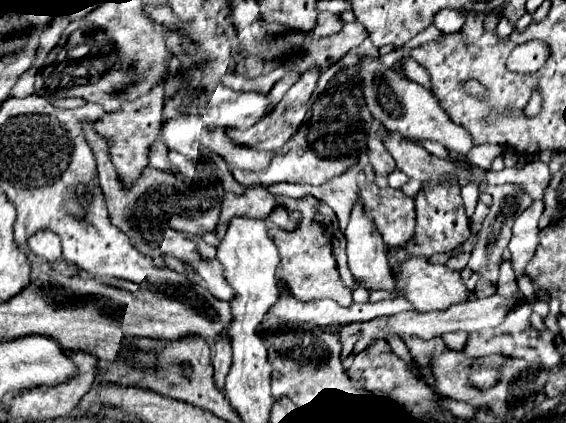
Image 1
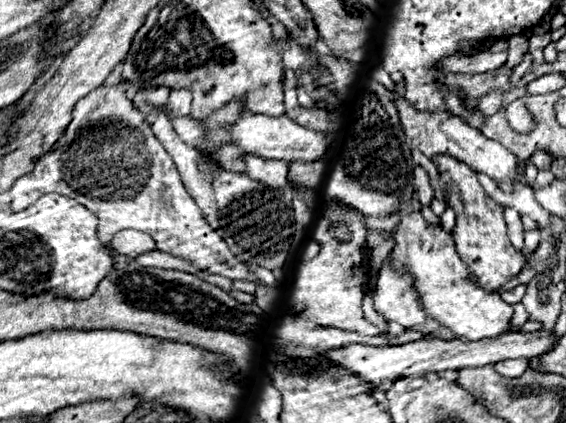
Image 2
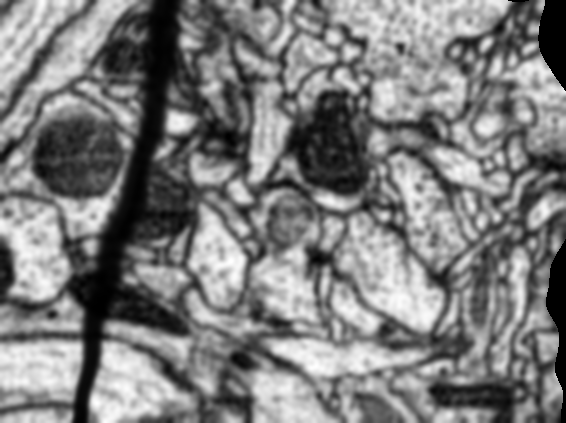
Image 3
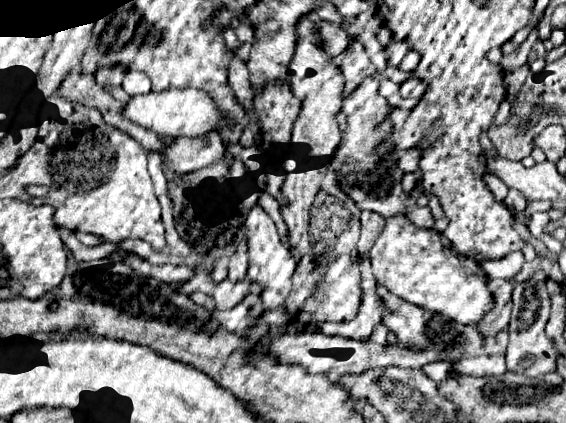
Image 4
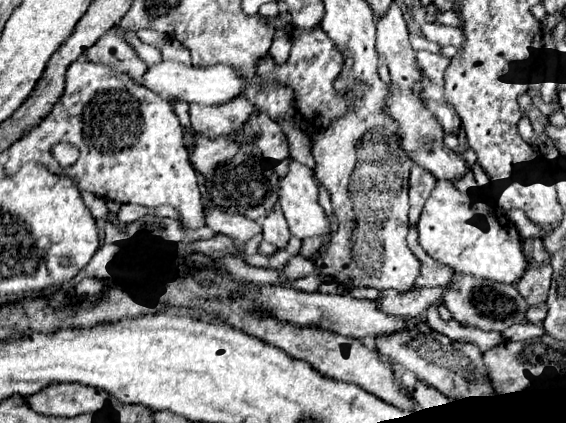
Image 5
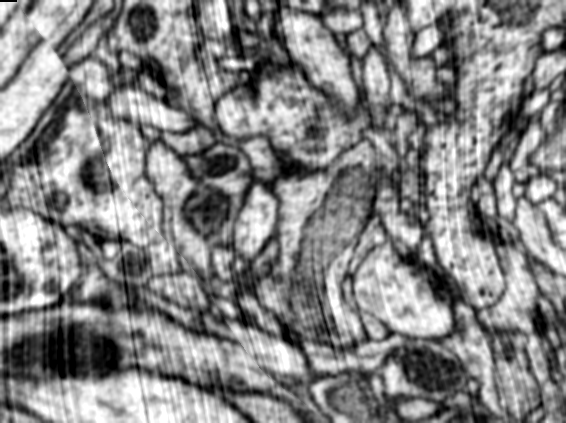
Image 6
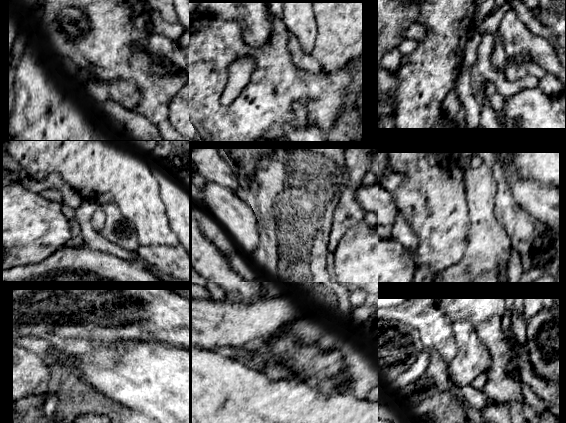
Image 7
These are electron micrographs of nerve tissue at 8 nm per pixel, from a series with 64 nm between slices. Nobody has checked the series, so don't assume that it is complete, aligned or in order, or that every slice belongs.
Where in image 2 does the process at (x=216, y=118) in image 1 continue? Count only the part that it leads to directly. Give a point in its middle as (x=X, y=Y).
(x=270, y=137)

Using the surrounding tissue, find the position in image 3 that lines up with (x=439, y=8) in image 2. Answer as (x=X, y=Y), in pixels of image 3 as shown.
(x=411, y=11)

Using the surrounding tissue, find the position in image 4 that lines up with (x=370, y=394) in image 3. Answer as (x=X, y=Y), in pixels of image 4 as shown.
(x=418, y=392)

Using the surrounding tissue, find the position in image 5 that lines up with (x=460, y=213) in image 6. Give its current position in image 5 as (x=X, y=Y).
(x=512, y=142)

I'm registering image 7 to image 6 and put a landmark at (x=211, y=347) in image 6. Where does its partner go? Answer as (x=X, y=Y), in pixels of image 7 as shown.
(x=206, y=309)

